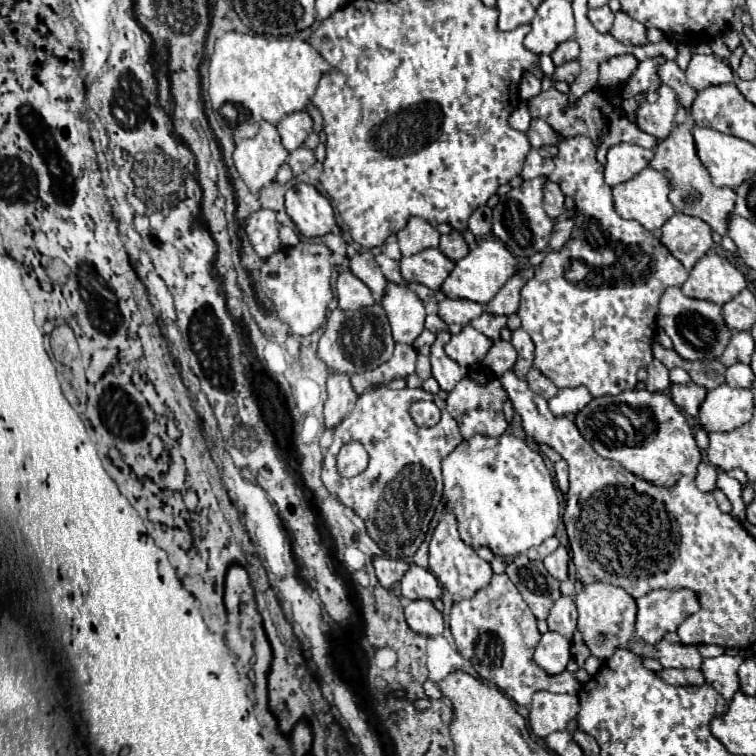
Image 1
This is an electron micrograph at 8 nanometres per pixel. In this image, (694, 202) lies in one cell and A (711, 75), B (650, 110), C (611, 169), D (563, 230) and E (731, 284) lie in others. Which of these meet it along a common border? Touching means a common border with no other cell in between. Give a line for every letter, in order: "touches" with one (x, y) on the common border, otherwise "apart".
A: apart
B: touches (668, 134)
C: touches (650, 158)
D: apart
E: apart

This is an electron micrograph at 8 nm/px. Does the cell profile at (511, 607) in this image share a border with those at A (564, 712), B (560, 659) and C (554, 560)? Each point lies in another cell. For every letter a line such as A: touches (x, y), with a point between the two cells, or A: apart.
A: touches (551, 692)
B: touches (538, 664)
C: apart

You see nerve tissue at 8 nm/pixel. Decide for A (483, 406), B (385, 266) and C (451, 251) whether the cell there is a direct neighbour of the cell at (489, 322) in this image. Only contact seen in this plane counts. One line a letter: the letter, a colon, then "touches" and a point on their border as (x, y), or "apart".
A: apart
B: apart
C: apart

